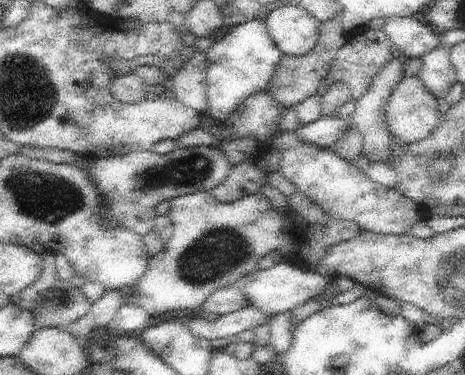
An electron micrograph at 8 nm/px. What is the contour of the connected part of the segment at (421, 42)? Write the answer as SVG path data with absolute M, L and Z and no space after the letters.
M415 16L391 17L382 28L392 46L405 58L423 58L439 46L439 33L430 25L422 24Z

